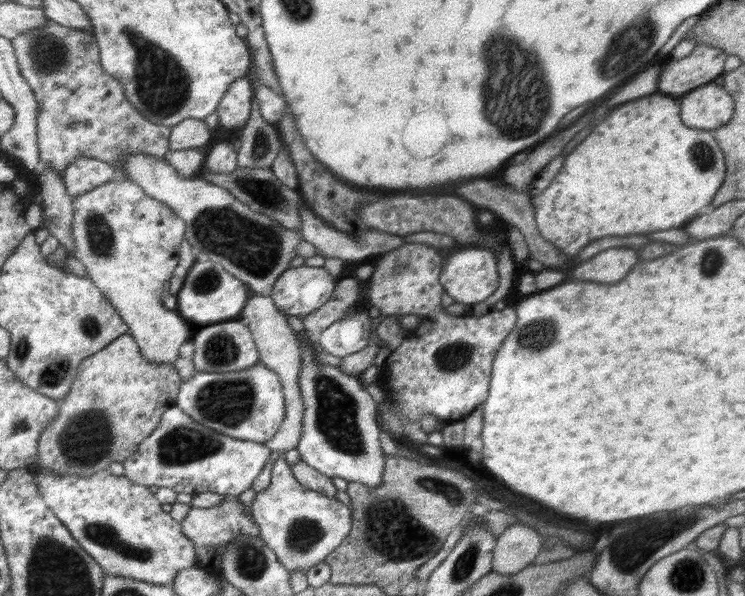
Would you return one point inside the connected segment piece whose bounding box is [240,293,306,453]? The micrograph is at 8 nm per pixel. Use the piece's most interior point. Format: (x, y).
(279, 349)

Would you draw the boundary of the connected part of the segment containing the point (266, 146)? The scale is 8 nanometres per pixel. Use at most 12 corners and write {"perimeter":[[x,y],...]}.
{"perimeter":[[251,112],[240,133],[237,168],[271,168],[278,131]]}

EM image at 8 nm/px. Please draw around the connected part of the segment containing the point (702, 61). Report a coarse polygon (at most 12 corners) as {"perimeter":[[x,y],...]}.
{"perimeter":[[720,48],[664,62],[657,90],[684,95],[724,74]]}

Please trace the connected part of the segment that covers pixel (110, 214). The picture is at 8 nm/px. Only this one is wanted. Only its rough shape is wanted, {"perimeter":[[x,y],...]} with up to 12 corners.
{"perimeter":[[123,177],[74,197],[74,257],[143,358],[194,332],[162,302],[186,223]]}

